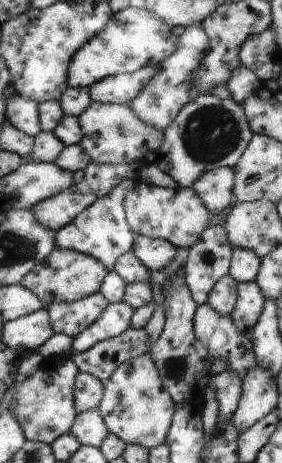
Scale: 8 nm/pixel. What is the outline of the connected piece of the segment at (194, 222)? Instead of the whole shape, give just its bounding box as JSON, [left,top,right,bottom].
[123,179,209,252]

